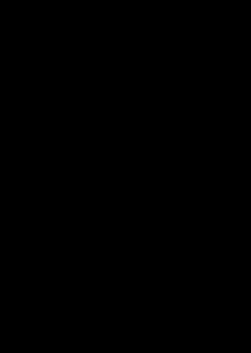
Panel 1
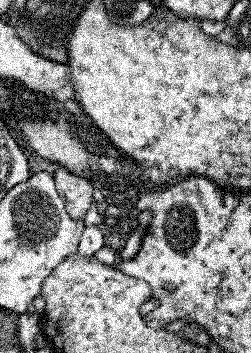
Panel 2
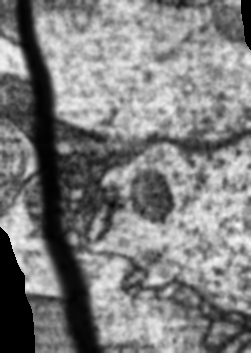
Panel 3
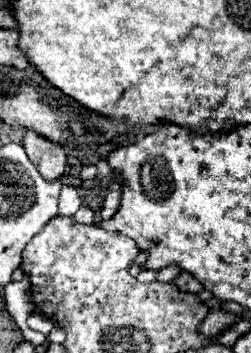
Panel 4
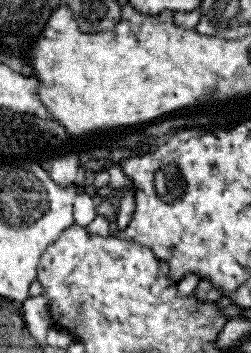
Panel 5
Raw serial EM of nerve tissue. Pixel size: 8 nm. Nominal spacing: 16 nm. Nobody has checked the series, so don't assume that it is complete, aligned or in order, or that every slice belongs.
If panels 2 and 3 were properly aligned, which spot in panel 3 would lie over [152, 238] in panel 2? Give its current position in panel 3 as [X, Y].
[120, 213]

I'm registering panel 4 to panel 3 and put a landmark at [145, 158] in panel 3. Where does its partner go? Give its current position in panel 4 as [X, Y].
[152, 142]

